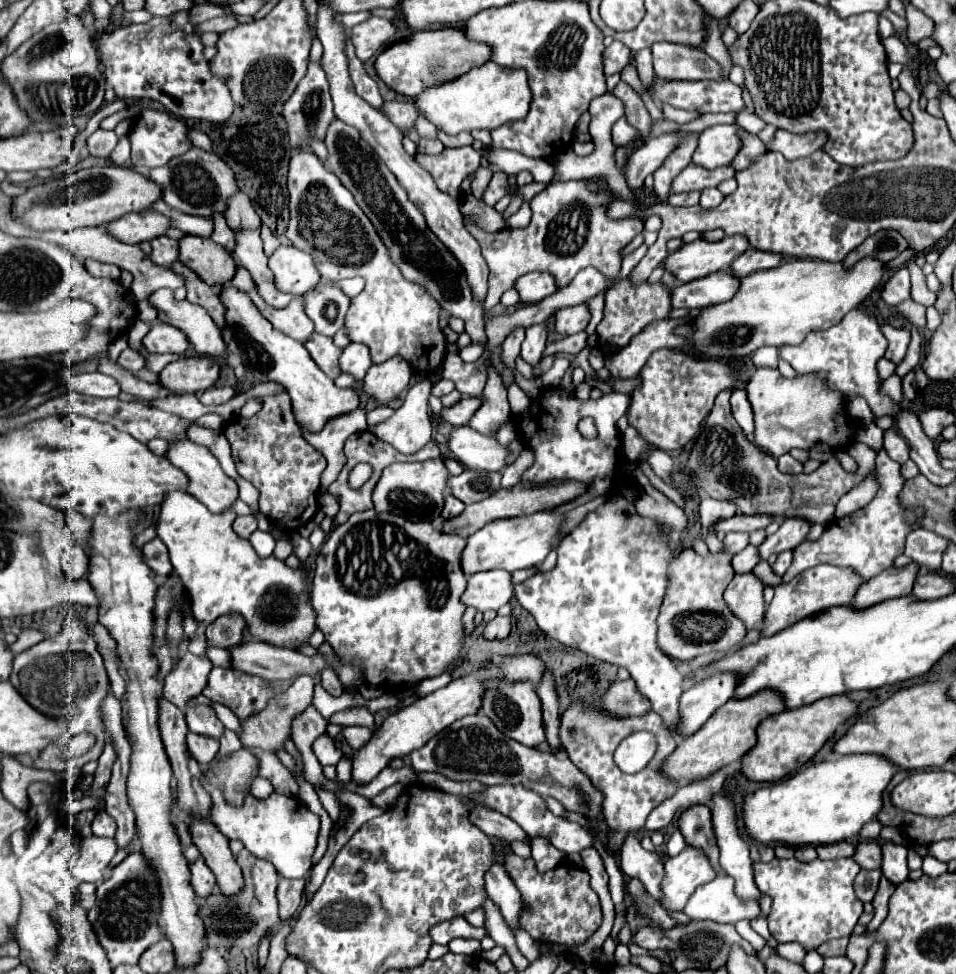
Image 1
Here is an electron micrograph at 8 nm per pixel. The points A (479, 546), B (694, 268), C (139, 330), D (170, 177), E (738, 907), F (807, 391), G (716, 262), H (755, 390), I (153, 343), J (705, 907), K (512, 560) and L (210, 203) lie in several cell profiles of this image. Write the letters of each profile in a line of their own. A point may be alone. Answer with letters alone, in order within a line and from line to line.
A K
B G
C
D L
E J
F H
I

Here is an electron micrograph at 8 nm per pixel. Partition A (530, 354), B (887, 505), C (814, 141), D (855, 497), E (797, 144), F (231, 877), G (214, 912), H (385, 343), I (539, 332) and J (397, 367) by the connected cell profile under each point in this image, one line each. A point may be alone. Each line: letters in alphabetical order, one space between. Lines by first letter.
A I
B
C E
D
F
G
H
J

